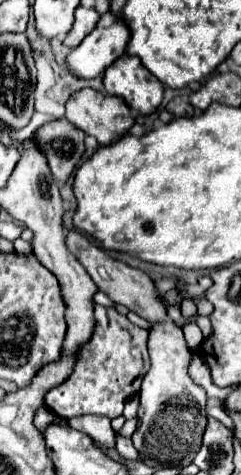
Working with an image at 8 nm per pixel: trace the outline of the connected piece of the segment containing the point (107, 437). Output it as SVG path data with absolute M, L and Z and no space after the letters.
M85 414L85 416L75 416L69 418L67 424L75 430L83 430L85 434L91 434L91 438L101 446L109 448L115 446L115 432L111 428L111 420L95 414Z

